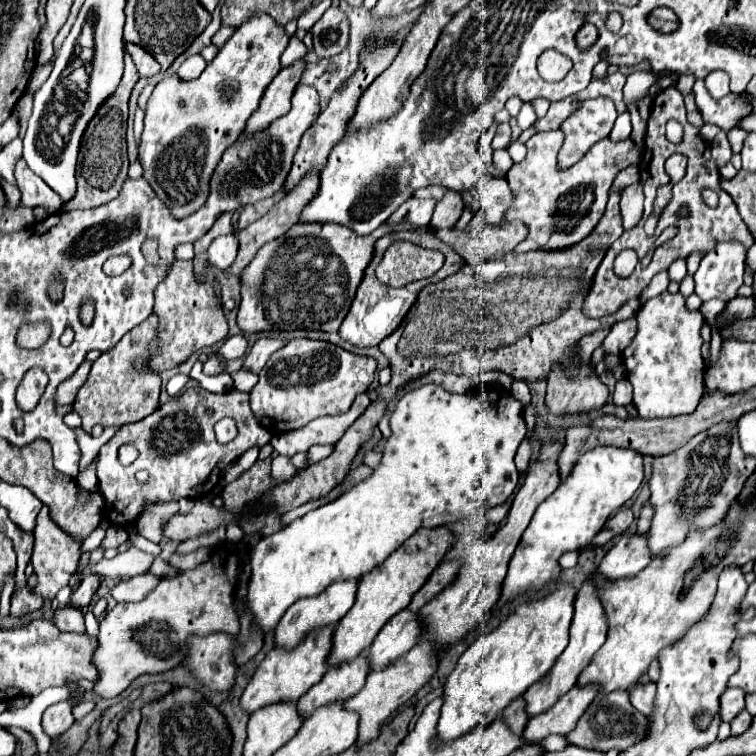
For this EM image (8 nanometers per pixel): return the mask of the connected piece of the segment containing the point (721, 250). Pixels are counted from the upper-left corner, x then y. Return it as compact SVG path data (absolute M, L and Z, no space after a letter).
M722 242L712 248L700 262L696 280L696 294L702 302L720 298L730 302L738 296L742 274L746 268L746 248L740 242Z

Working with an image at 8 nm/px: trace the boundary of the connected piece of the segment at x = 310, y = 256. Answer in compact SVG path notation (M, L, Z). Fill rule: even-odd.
M300 222L284 236L260 248L256 258L240 274L240 310L238 326L244 334L264 330L322 330L336 332L346 318L364 270L374 256L378 238L400 232L416 230L412 224L402 222L392 228L388 222L378 226L368 236L358 236L340 224Z

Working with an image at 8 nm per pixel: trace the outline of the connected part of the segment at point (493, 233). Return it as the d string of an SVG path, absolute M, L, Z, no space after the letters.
M478 210L478 212L474 212L474 218L470 220L470 224L464 230L458 230L458 228L434 230L434 234L442 242L446 242L450 248L454 248L454 252L460 254L466 264L482 264L484 260L488 260L494 254L512 252L528 236L528 228L520 220L512 220L512 222L504 220L504 222L500 222L500 226L492 226L486 222L484 214L480 214L480 210Z

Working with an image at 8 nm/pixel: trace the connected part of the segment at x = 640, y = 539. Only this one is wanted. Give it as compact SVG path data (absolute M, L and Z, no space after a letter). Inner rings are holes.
M648 532L624 534L604 556L598 572L604 574L604 578L608 580L634 576L650 564L650 556L652 554L648 550Z

